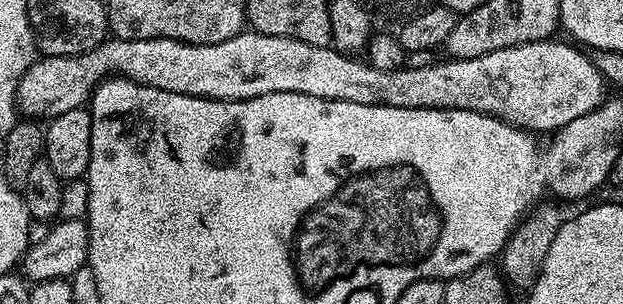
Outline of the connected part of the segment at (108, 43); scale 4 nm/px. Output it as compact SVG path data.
M251 30L239 32L234 38L217 44L187 44L174 38L106 38L98 46L94 46L94 50L77 56L41 55L33 60L18 82L16 106L28 118L51 118L66 114L66 110L85 107L92 99L92 91L109 76L124 76L158 90L170 90L187 96L206 96L210 100L245 100L258 98L262 94L293 92L338 102L358 102L362 106L474 110L496 116L507 124L533 134L552 134L562 126L574 122L574 118L593 112L606 99L604 76L588 57L591 55L575 43L567 43L563 44L560 38L549 38L502 50L490 50L490 54L482 54L478 58L437 59L430 66L405 66L387 72L370 66L367 59L338 52L331 46L310 46L310 42L295 40L292 36L271 36Z

